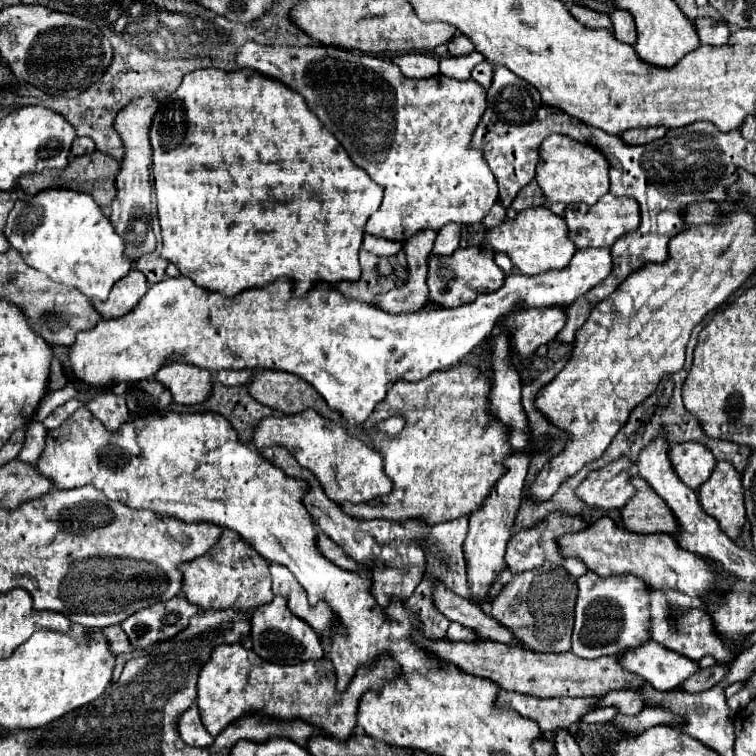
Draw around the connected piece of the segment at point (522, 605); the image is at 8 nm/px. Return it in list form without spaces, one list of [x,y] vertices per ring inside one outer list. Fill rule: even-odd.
[[[543,564],[531,572],[513,576],[503,590],[491,600],[491,616],[507,626],[527,648],[535,652],[571,650],[573,608],[577,598],[575,578],[561,564]]]

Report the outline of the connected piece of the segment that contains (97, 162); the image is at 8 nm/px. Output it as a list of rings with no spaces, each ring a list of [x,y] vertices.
[[[93,152],[87,156],[71,156],[69,158],[69,166],[65,170],[51,170],[51,172],[41,172],[41,174],[31,174],[31,176],[23,176],[19,180],[19,188],[27,194],[37,194],[41,190],[47,188],[71,188],[71,190],[79,190],[79,192],[87,192],[93,196],[93,200],[99,206],[107,206],[113,202],[115,198],[115,176],[119,172],[119,160],[113,156],[107,156],[103,152]]]

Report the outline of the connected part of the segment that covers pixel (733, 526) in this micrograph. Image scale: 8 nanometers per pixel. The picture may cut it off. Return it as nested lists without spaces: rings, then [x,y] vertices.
[[[719,462],[711,478],[699,488],[697,494],[701,508],[719,522],[719,528],[729,538],[739,538],[745,524],[745,504],[741,474],[735,470],[735,466]]]

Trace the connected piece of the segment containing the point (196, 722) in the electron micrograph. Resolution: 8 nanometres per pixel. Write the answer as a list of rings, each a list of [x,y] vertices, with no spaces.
[[[195,704],[179,718],[179,734],[189,746],[211,746],[215,740],[203,728],[203,722],[201,722],[201,716],[199,716],[199,710]]]

